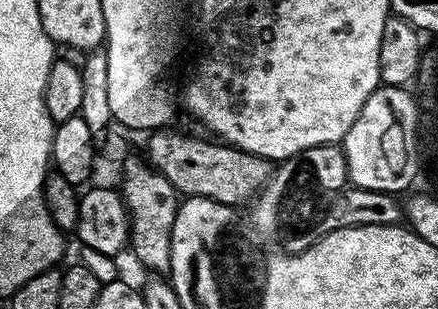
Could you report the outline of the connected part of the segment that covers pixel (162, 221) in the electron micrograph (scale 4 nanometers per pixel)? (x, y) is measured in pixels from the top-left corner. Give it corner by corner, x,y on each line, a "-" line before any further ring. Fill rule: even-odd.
130,154
122,166
122,180
120,191
122,200
126,203
126,210
130,214
130,239
129,251
134,251
134,256
150,271
150,274
166,274
170,271
172,262
172,226
176,222
176,214
180,203
180,193
164,178
164,174
157,168
151,168
141,155

